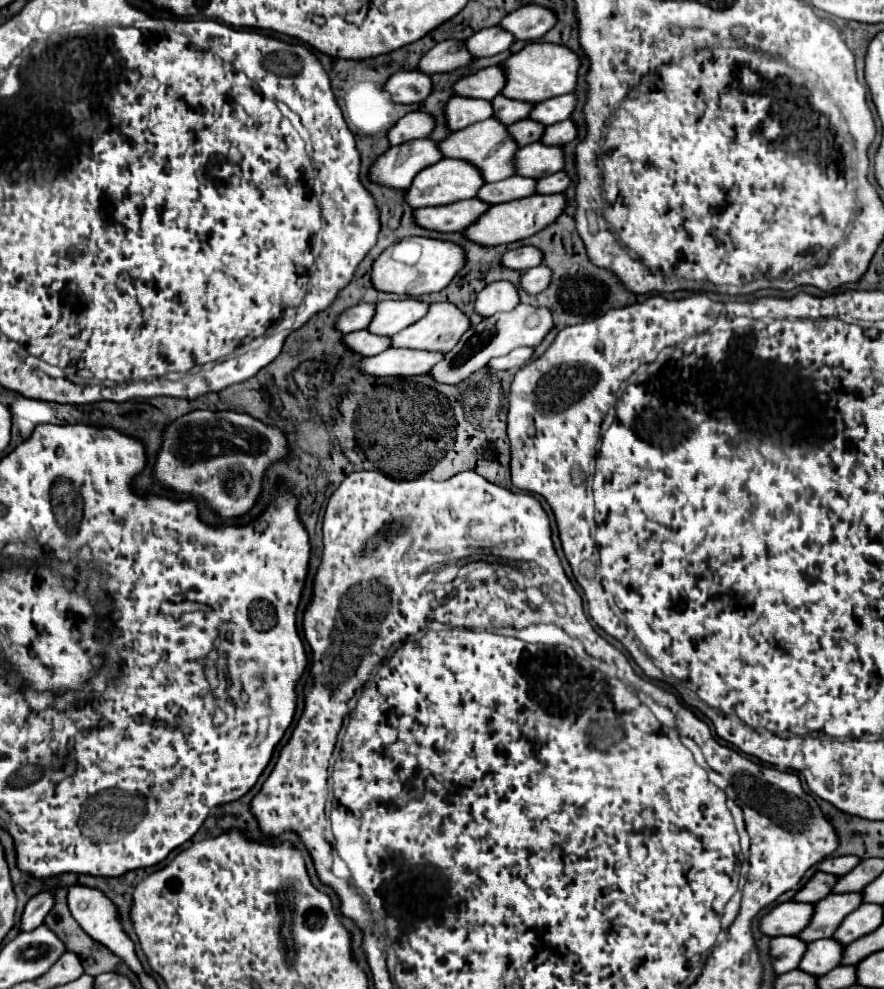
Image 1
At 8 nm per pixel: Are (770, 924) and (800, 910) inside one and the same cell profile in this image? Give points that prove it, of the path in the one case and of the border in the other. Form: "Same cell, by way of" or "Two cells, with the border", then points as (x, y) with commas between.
Same cell, by way of (785, 919)

